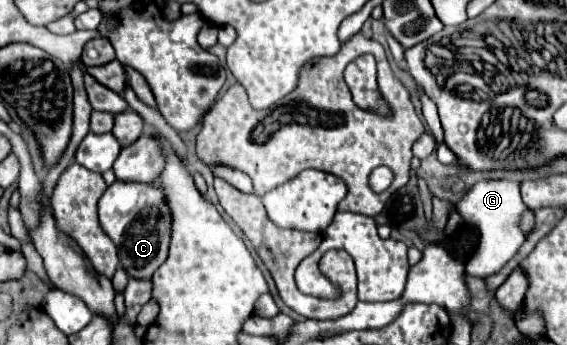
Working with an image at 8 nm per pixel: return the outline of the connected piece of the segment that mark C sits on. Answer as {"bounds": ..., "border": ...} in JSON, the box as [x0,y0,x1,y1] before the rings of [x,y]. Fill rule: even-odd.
{"bounds":[99,180,171,280],"border":[[[115,180],[99,200],[99,222],[103,230],[113,238],[119,252],[119,264],[127,270],[131,278],[149,280],[153,272],[167,260],[169,242],[171,242],[171,210],[167,208],[167,200],[163,200],[163,190],[155,188],[155,182],[121,182]]]}

